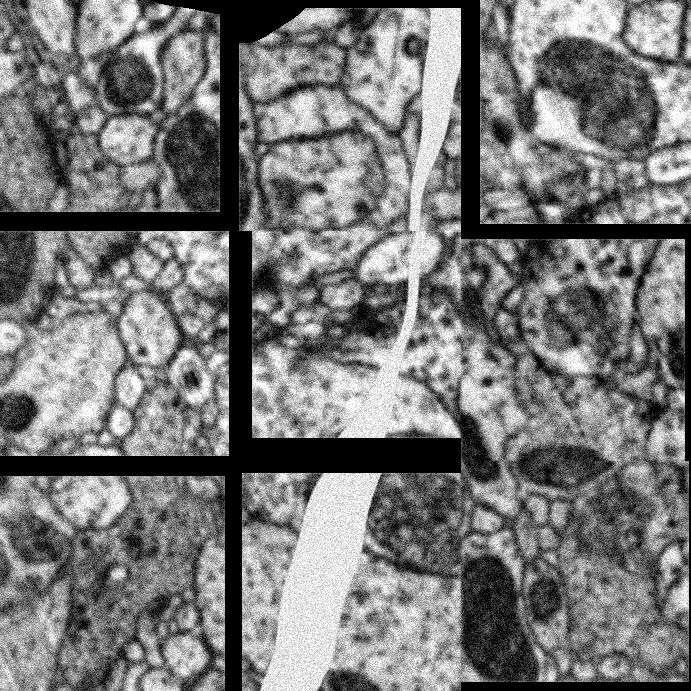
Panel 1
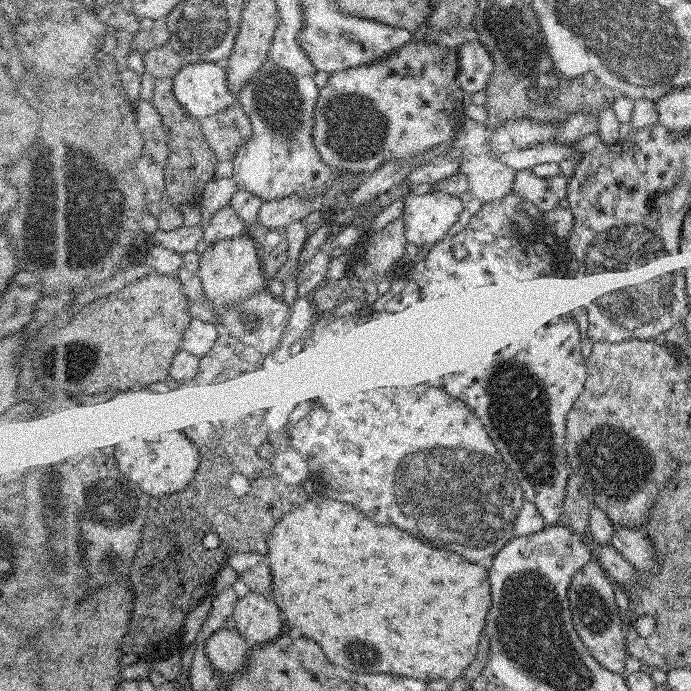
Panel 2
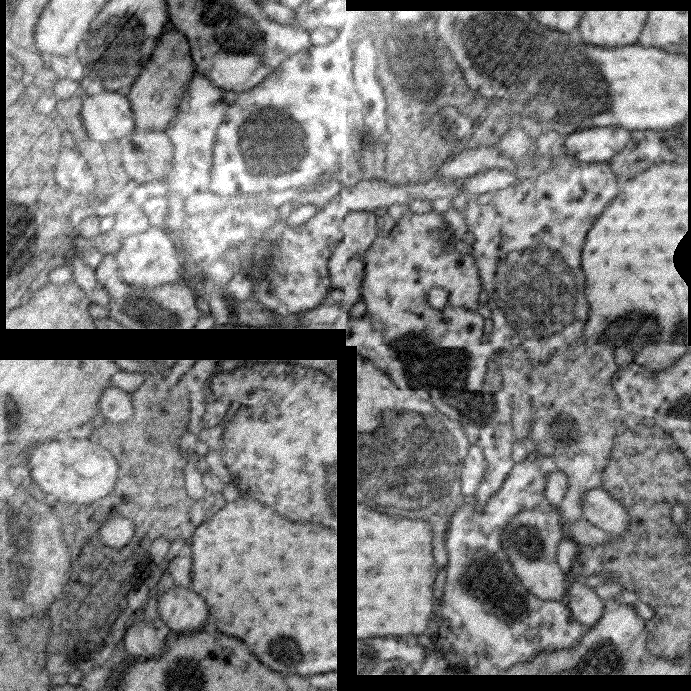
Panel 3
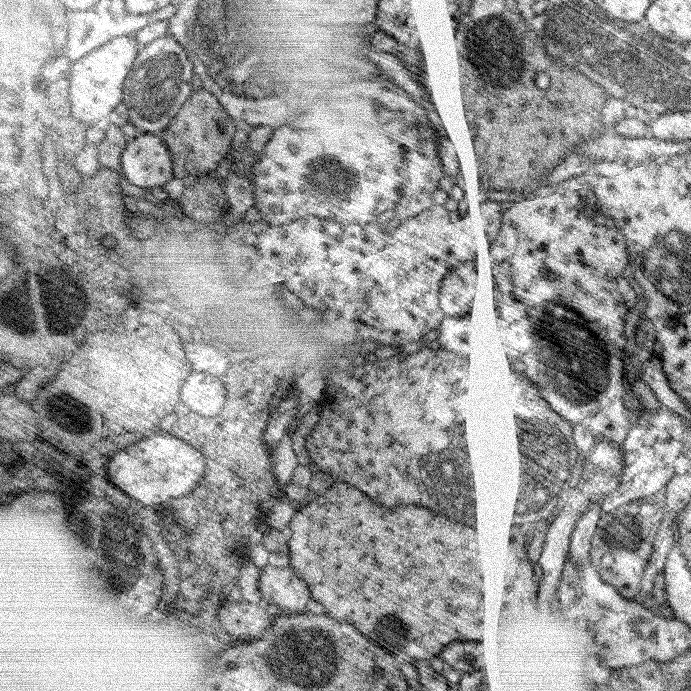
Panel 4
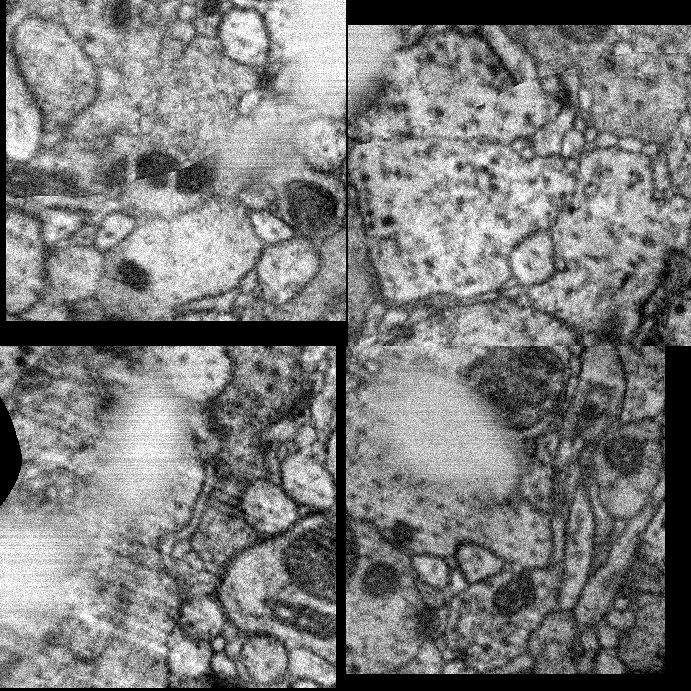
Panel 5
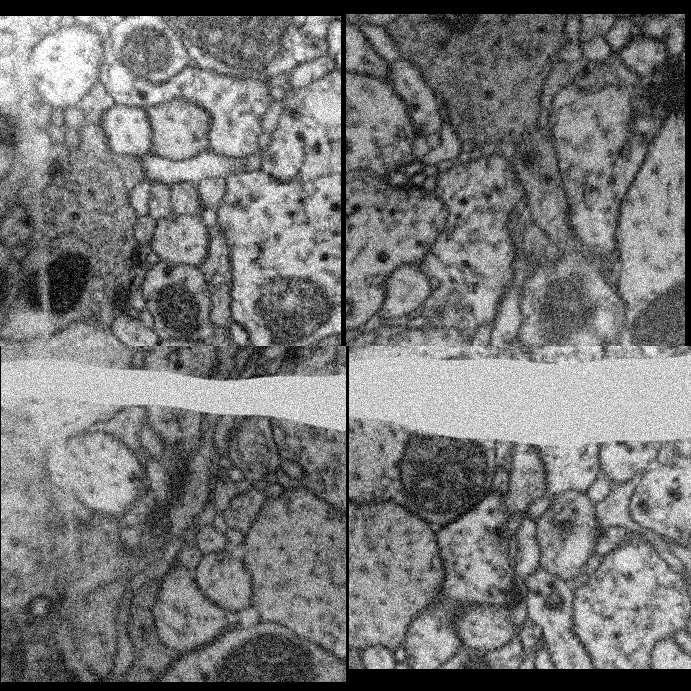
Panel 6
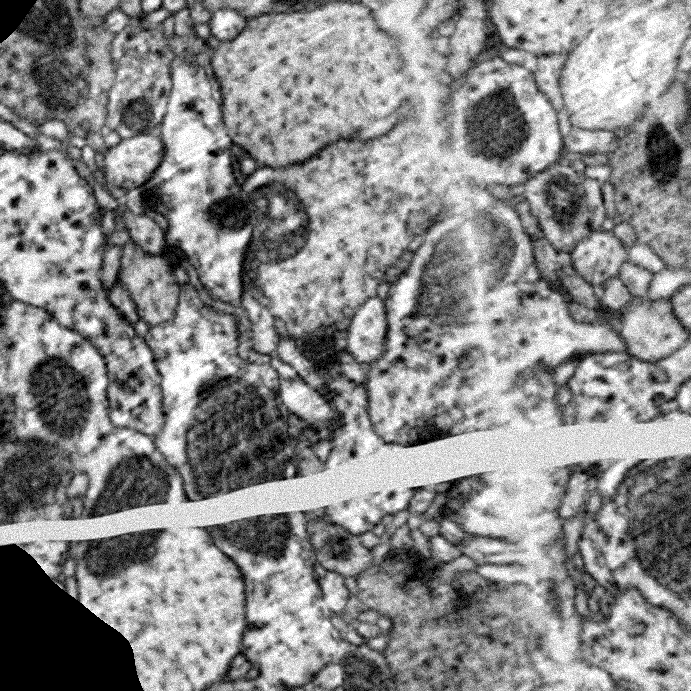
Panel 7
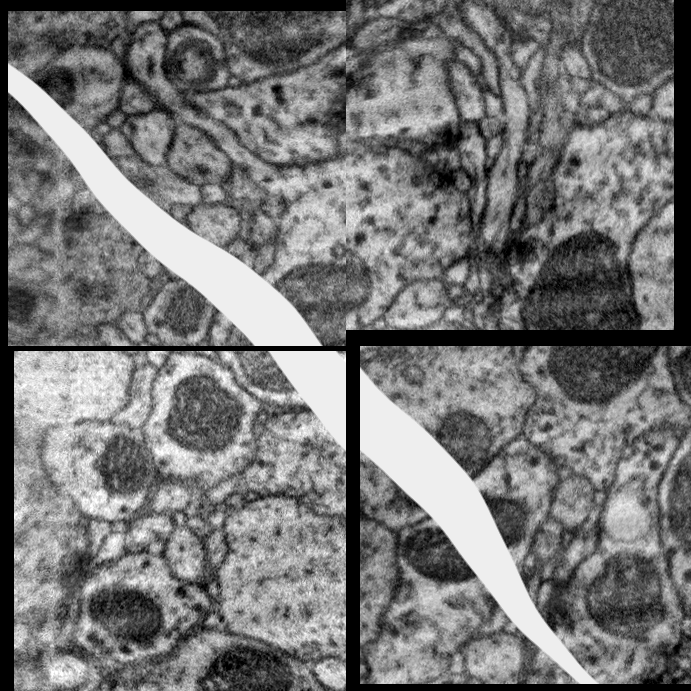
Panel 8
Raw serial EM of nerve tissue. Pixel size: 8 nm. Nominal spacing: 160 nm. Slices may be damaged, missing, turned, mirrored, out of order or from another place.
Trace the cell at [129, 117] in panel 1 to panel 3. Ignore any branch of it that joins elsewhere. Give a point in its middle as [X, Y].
[110, 117]

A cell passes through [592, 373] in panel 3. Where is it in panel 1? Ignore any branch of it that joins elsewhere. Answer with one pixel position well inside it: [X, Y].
[589, 440]

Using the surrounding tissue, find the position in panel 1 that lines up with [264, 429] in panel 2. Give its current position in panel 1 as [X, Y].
[176, 443]

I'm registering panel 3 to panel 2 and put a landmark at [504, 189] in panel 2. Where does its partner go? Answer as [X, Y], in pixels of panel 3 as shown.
[416, 226]

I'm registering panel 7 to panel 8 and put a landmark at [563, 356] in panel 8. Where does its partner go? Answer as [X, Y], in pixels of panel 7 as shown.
[259, 403]

